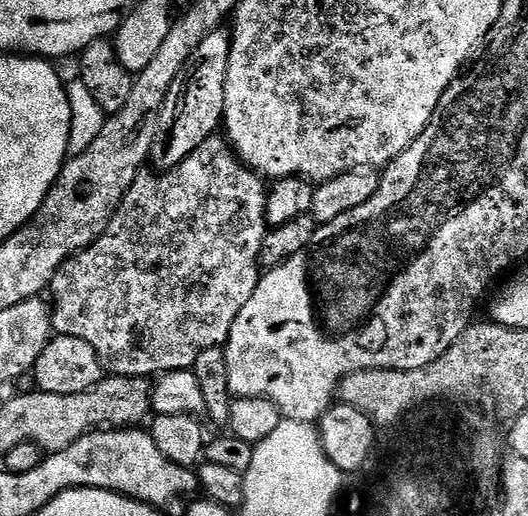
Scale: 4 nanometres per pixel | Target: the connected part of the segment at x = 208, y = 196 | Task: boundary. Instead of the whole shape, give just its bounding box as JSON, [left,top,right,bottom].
[51,135,267,379]

